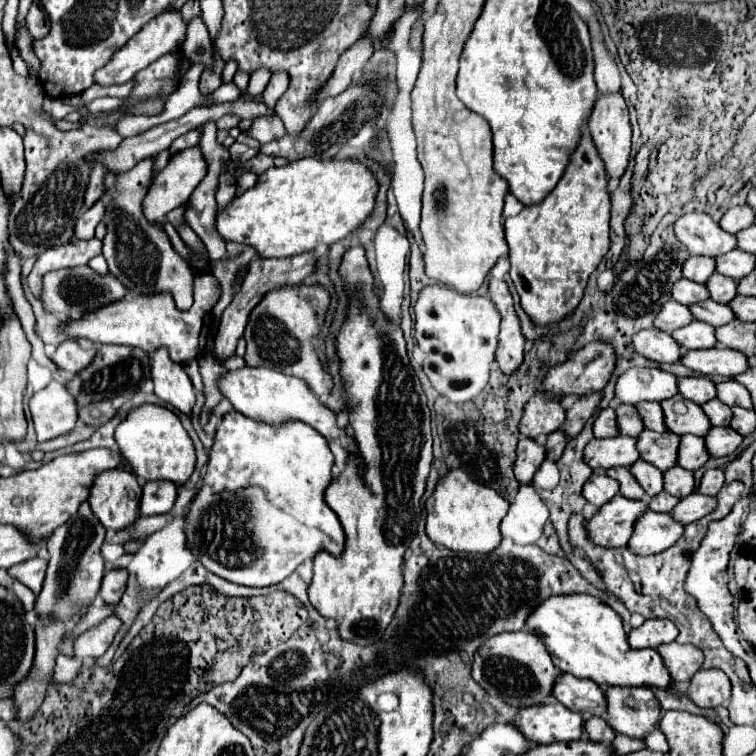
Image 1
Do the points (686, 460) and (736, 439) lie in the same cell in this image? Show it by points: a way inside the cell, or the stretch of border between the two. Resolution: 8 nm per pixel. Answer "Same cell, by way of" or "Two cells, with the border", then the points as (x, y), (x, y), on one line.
Two cells, with the border (705, 438), (705, 447), (707, 447), (712, 457)

